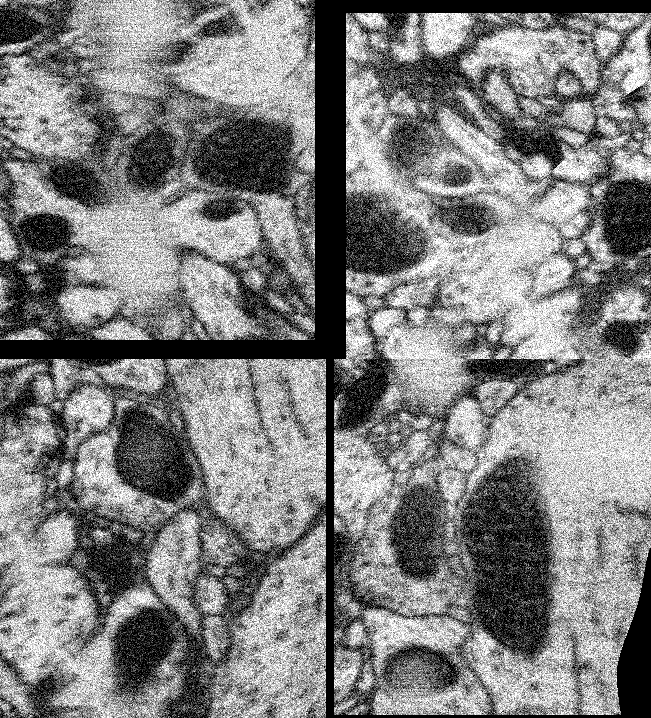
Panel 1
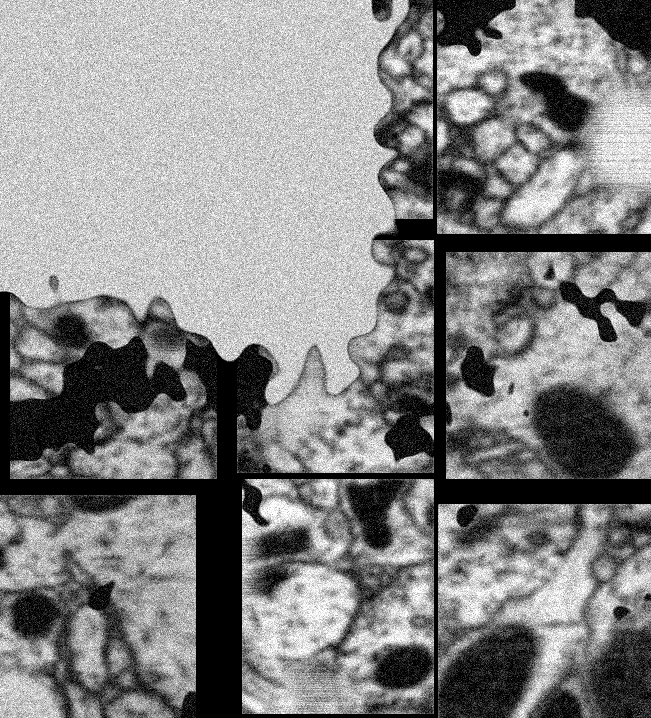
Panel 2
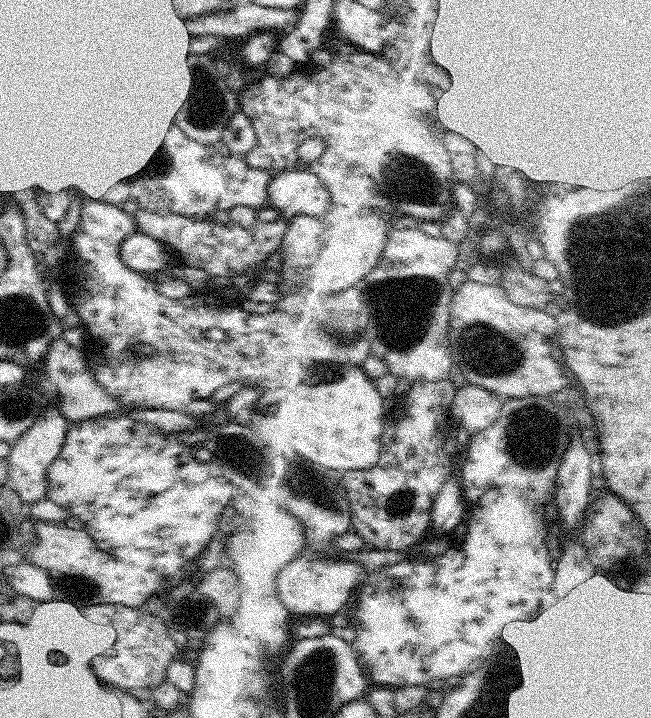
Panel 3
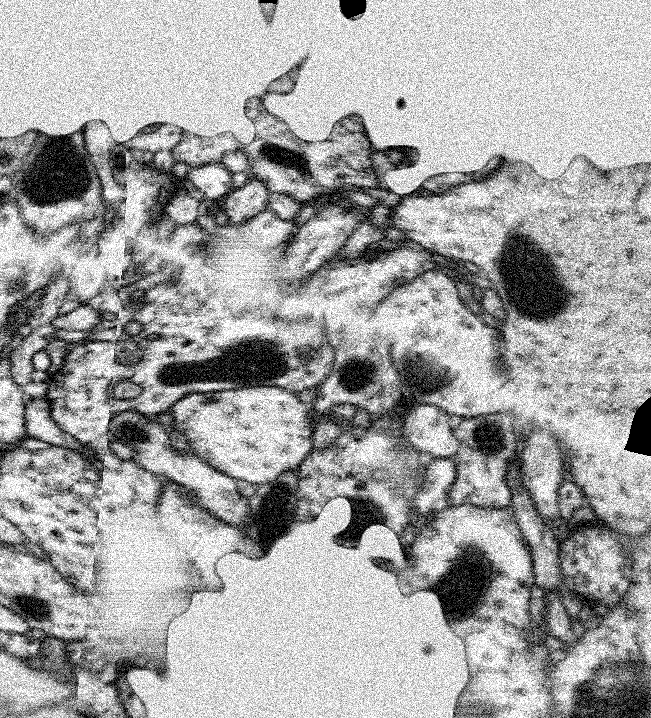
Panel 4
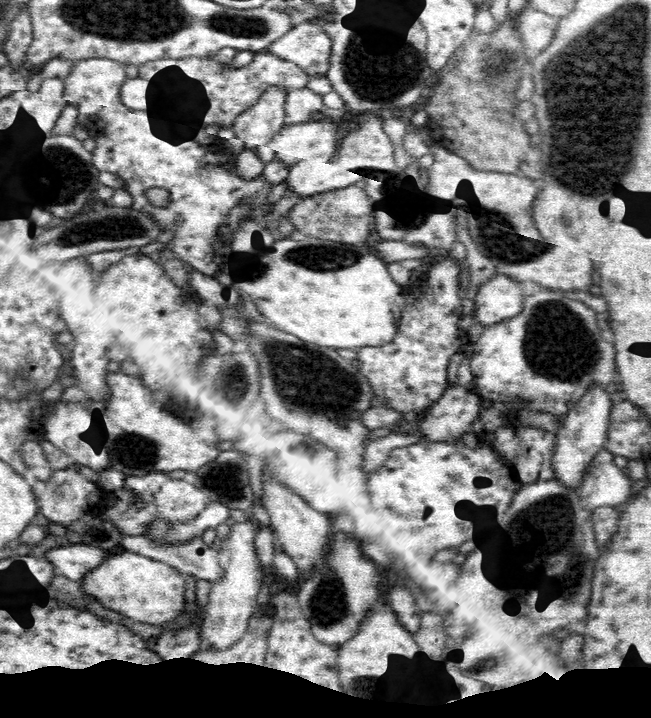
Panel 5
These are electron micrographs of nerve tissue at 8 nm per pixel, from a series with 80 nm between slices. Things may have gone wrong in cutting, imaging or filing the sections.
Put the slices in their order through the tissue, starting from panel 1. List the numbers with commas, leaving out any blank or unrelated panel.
1, 5, 3, 2, 4

